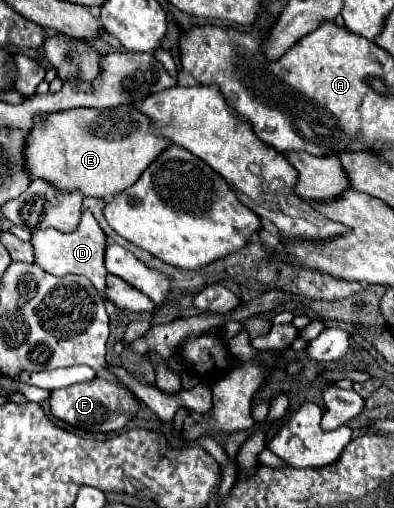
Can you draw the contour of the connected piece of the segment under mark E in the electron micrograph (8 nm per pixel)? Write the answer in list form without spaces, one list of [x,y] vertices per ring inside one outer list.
[[[120,104],[116,108],[72,108],[52,114],[38,114],[34,128],[26,136],[24,144],[24,168],[30,180],[44,180],[60,192],[82,192],[94,198],[112,198],[128,186],[132,186],[146,166],[168,146],[170,142],[152,134],[152,124],[136,108]]]

